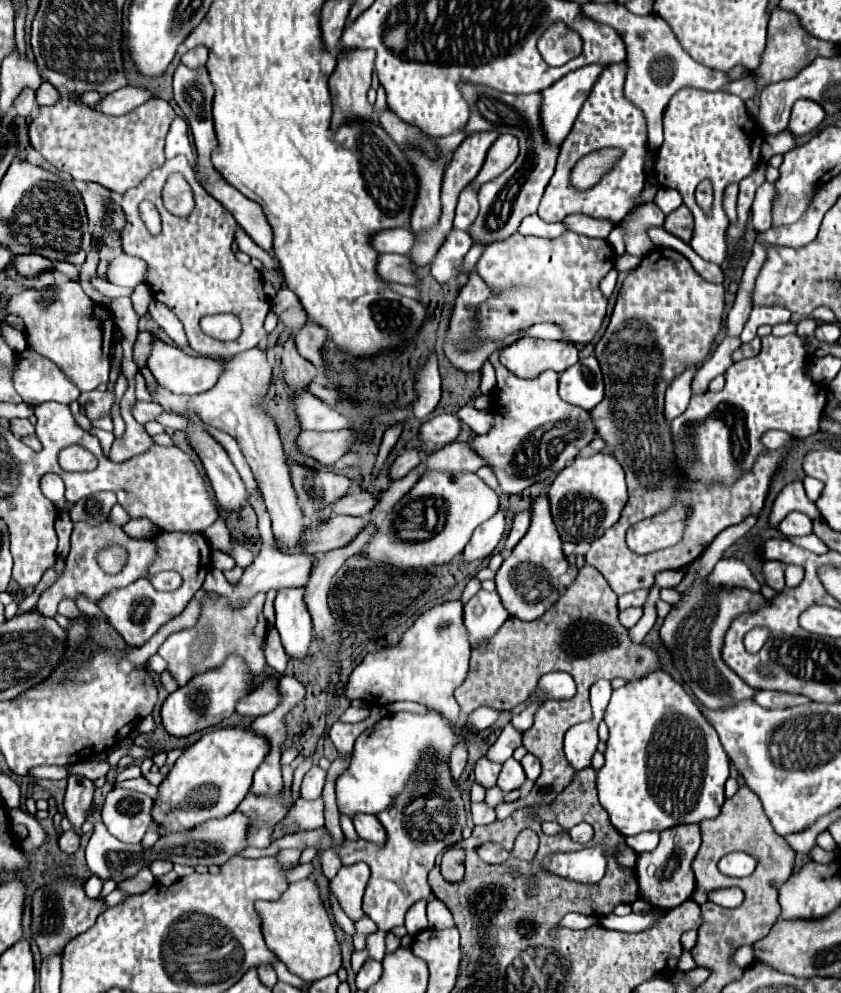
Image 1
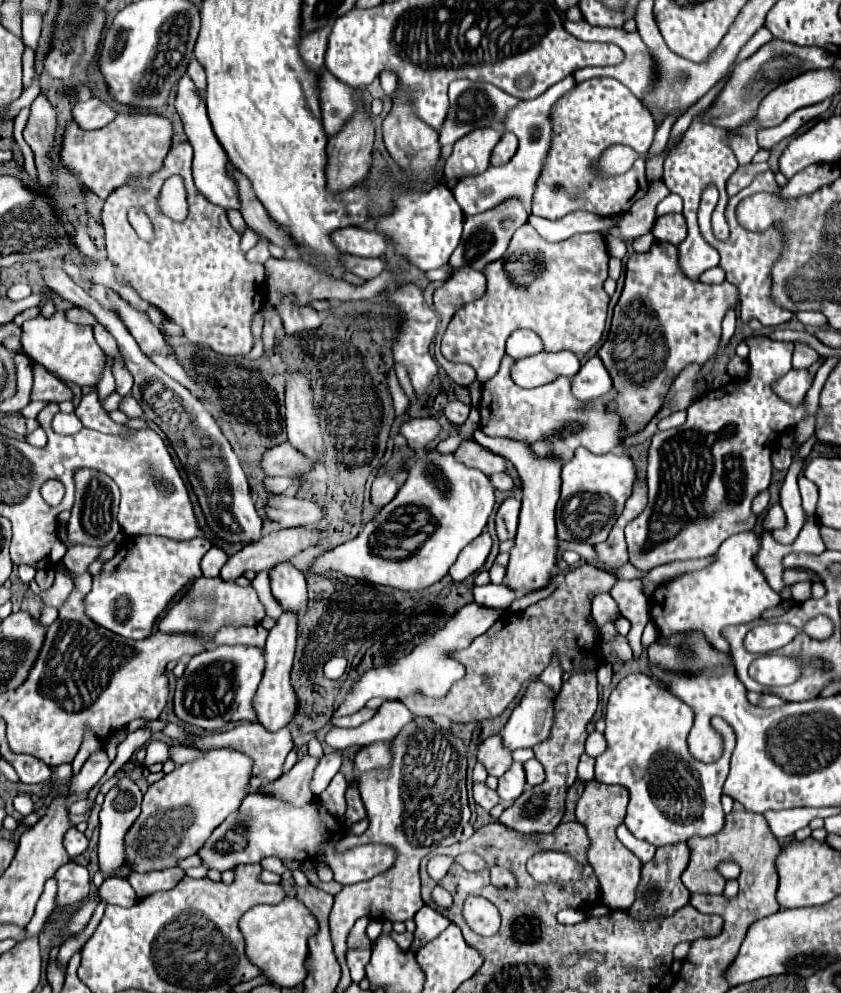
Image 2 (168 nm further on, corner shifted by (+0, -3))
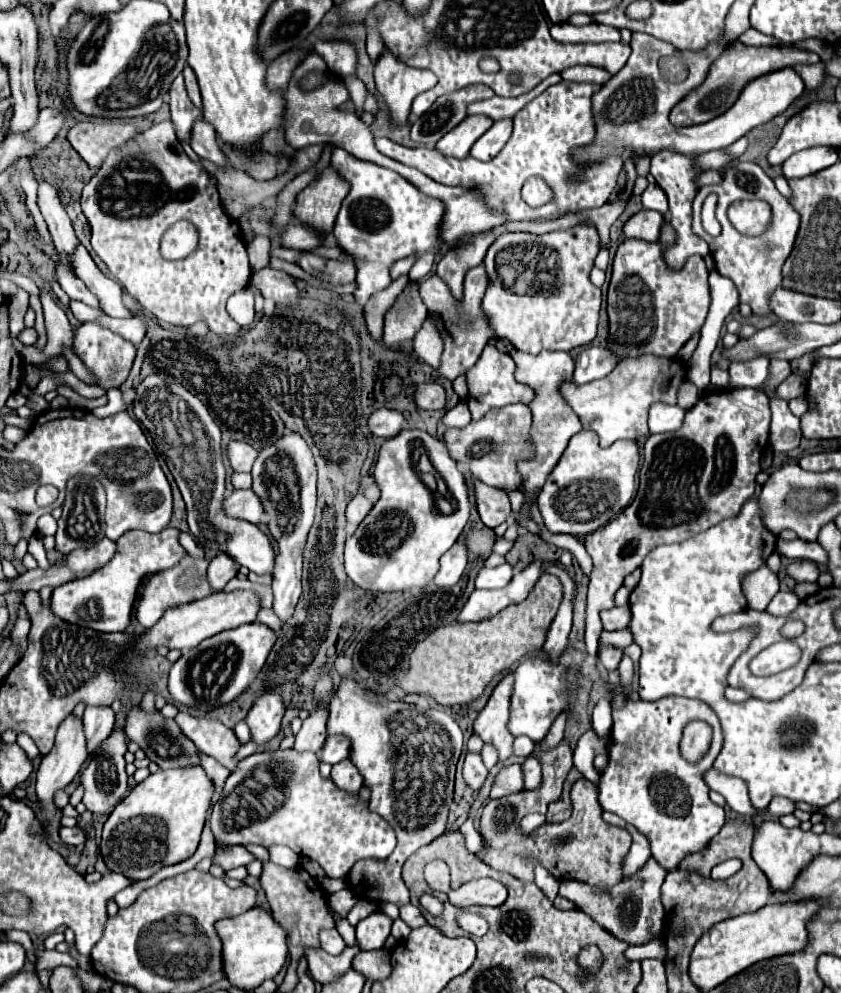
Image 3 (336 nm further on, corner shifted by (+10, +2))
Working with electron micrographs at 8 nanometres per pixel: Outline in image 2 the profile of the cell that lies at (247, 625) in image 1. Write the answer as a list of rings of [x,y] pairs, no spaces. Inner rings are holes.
[[[200,576],[192,582],[190,590],[180,600],[168,606],[156,626],[162,632],[200,632],[204,638],[210,638],[222,624],[256,626],[258,622],[262,622],[264,616],[264,606],[252,586],[242,588],[234,582],[224,582],[222,578]]]

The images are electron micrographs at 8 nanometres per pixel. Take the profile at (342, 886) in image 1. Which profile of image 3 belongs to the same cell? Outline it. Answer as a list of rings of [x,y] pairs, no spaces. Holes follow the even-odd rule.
[[[292,749],[284,753],[254,753],[242,759],[238,769],[226,779],[222,799],[212,809],[210,829],[216,839],[230,845],[288,845],[294,853],[318,861],[328,877],[346,877],[356,861],[392,855],[396,847],[396,835],[382,817],[370,813],[366,805],[358,803],[358,797],[352,799],[352,795],[340,791],[330,779],[322,779],[314,753],[296,753]],[[270,763],[278,763],[282,769],[278,785],[282,787],[284,801],[266,819],[260,819],[260,811],[256,811],[252,801],[244,795],[242,783],[252,777],[256,767],[270,767]]]

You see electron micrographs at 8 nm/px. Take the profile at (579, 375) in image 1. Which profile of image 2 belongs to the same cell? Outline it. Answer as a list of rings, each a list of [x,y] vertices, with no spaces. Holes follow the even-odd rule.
[[[592,356],[572,378],[572,390],[578,400],[592,400],[612,388],[612,378],[598,356]]]

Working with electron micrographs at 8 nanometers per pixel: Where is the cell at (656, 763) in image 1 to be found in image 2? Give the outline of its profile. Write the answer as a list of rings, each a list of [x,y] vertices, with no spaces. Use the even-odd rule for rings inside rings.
[[[628,674],[618,682],[618,686],[612,690],[608,698],[608,708],[606,708],[606,730],[604,736],[608,740],[608,750],[596,758],[596,780],[604,784],[618,784],[628,788],[630,800],[628,800],[628,810],[626,810],[626,820],[624,824],[628,830],[656,848],[668,846],[668,844],[678,844],[686,842],[692,836],[712,836],[718,834],[724,828],[724,810],[720,804],[722,798],[722,786],[728,776],[728,766],[730,766],[730,756],[736,744],[736,734],[726,720],[720,716],[712,718],[712,726],[722,734],[724,738],[724,754],[720,760],[712,764],[698,762],[690,756],[688,752],[688,732],[694,722],[694,710],[684,704],[682,700],[674,698],[660,682],[656,682],[652,676],[646,674]]]

